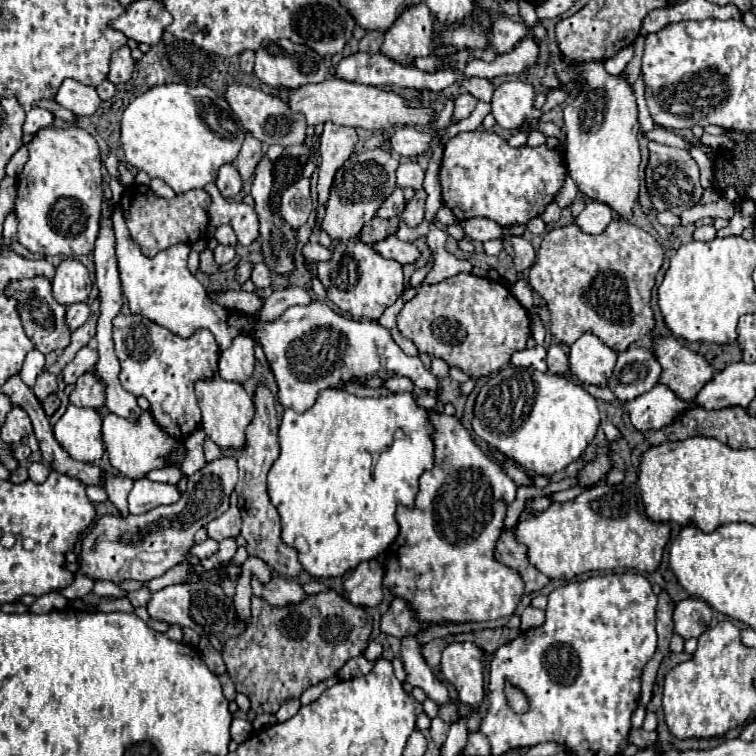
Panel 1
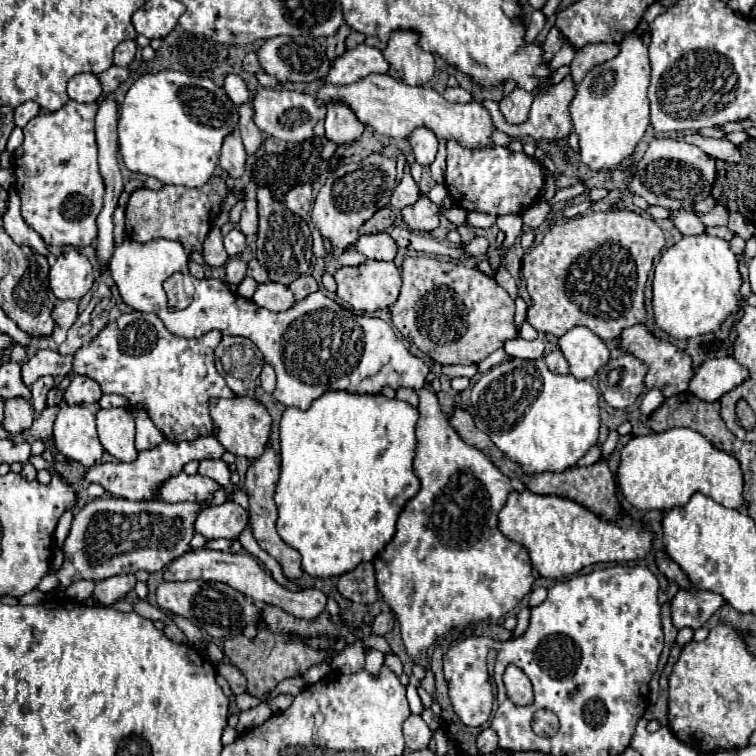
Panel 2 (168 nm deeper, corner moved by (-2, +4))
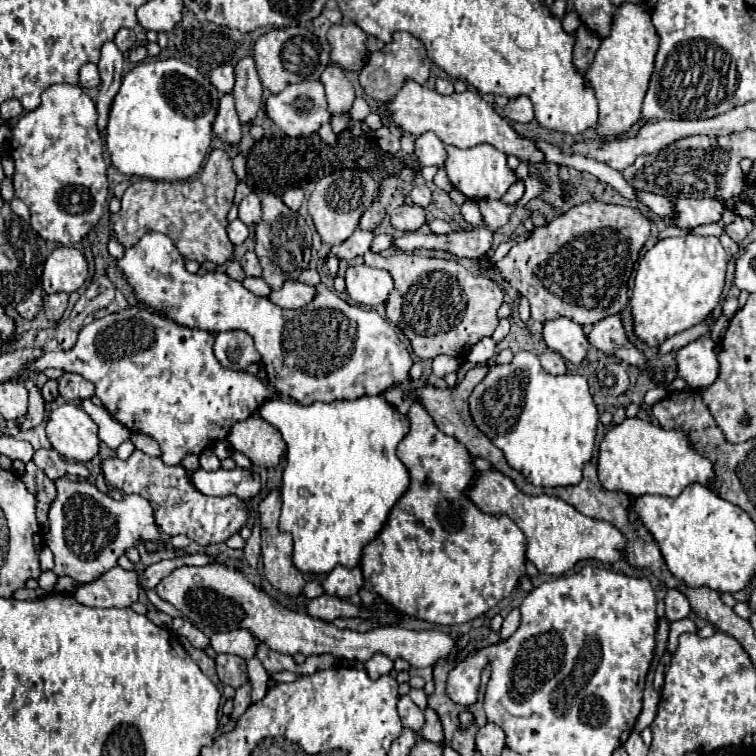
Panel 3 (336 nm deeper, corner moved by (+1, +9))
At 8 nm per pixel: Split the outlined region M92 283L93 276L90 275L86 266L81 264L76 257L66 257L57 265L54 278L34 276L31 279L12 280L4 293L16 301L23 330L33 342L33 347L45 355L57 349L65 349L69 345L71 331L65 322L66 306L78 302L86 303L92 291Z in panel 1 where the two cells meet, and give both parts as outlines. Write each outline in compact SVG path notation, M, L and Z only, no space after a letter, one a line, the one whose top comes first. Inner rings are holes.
M66 257L57 265L51 279L52 296L63 306L86 303L91 293L93 276L76 257Z
M34 276L31 279L12 280L4 291L7 297L16 301L17 311L23 325L26 336L43 355L65 349L69 345L71 331L66 326L66 307L55 301L52 296L51 279L45 276Z

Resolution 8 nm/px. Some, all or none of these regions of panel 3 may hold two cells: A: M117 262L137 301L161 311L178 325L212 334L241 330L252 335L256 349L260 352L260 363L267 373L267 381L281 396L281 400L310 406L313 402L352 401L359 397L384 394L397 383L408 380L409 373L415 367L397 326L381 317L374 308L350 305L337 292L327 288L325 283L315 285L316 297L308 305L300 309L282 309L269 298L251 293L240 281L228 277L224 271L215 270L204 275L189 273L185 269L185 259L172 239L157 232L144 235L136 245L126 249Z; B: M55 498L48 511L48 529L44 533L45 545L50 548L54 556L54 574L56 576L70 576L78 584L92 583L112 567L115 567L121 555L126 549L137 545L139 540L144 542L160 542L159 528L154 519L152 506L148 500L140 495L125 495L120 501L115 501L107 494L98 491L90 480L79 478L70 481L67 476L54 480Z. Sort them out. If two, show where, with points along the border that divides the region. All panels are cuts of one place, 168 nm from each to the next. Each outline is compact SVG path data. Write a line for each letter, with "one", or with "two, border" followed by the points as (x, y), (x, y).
A: one
B: one

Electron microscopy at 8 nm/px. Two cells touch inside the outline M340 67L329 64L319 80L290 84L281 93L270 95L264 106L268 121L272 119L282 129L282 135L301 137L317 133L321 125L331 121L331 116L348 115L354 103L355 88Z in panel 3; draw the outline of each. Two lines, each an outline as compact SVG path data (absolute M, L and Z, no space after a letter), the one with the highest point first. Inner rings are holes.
M329 64L324 68L322 76L319 77L325 88L331 116L340 113L347 113L348 115L355 98L355 88L340 67Z
M320 80L303 81L287 85L281 93L270 95L265 102L268 121L274 121L282 135L290 137L310 136L317 133L321 125L331 121L324 85Z

